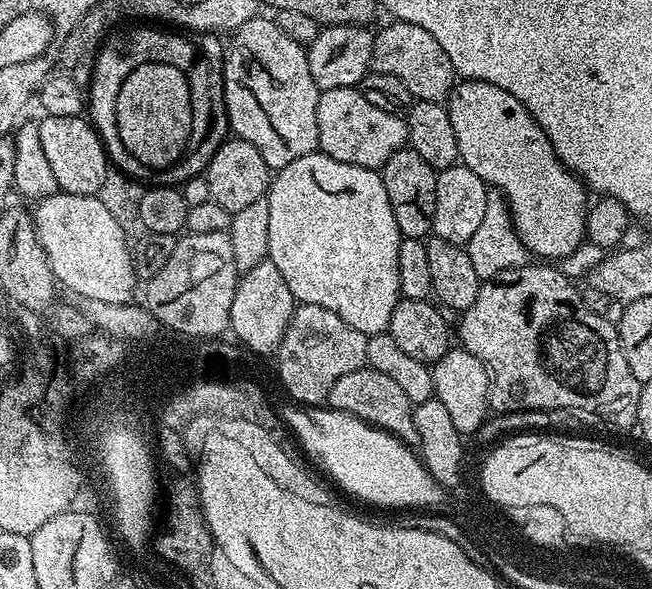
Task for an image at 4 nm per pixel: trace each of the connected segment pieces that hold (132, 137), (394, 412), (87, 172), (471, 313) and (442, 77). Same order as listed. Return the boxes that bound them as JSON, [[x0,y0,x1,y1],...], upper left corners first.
[[116,64,190,169],[327,366,419,446],[39,115,110,197],[459,262,610,413],[371,20,456,101]]

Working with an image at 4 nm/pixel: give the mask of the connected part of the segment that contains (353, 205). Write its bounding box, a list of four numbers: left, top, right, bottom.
[266,150,402,336]

